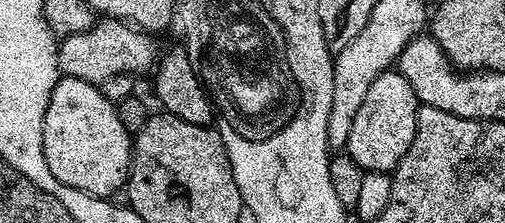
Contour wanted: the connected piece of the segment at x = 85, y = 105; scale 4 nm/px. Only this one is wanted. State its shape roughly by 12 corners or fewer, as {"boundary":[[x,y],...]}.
{"boundary":[[58,78],[43,117],[47,169],[108,197],[131,136],[98,84]]}

